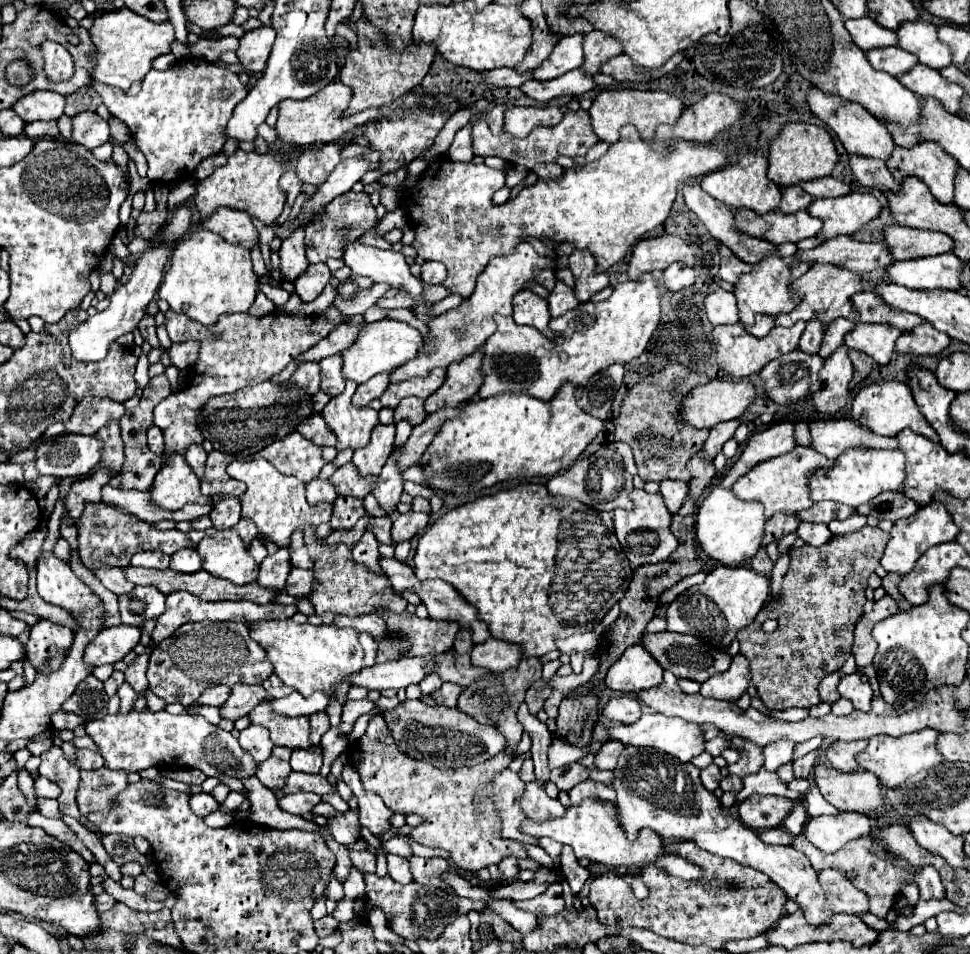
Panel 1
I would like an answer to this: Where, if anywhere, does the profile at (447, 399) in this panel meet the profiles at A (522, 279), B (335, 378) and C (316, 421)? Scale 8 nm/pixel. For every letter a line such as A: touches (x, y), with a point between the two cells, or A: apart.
A: touches (462, 358)
B: apart
C: apart

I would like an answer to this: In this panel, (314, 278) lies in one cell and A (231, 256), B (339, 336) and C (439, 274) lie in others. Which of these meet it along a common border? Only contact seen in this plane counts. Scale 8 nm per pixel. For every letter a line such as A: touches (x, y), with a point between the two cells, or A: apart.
A: apart
B: apart
C: apart

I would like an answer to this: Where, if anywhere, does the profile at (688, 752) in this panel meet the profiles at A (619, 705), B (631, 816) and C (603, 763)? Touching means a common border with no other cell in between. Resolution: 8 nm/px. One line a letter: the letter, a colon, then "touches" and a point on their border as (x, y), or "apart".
A: touches (617, 720)
B: touches (659, 751)
C: touches (616, 739)

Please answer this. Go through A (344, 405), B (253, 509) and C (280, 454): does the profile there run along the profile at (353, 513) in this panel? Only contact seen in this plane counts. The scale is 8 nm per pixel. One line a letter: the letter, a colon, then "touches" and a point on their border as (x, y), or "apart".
A: apart
B: touches (331, 513)
C: apart

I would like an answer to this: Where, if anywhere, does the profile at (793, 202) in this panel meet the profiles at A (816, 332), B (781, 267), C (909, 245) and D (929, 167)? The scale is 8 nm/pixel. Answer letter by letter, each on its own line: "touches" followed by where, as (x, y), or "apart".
A: apart
B: apart
C: apart
D: apart

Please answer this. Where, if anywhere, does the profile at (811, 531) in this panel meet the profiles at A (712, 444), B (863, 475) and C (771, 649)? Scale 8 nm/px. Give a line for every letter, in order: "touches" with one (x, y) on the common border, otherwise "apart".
A: apart
B: apart
C: touches (819, 545)

